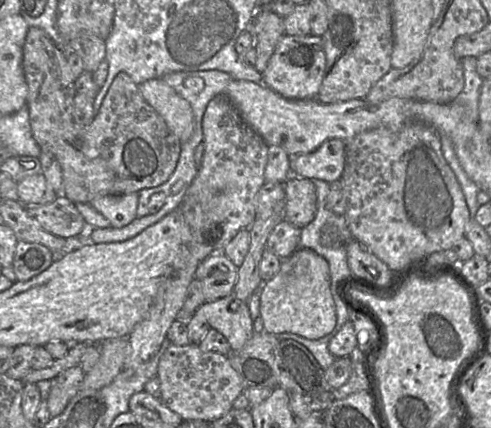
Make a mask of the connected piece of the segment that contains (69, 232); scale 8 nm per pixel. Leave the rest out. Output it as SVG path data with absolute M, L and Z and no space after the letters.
M56 196L55 200L48 204L25 208L43 230L56 237L77 237L88 230L88 225L75 203L64 196Z

